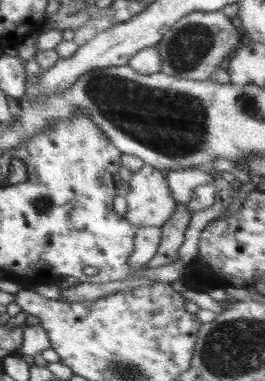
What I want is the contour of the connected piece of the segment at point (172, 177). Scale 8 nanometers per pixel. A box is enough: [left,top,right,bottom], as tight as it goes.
[165,169,214,204]

